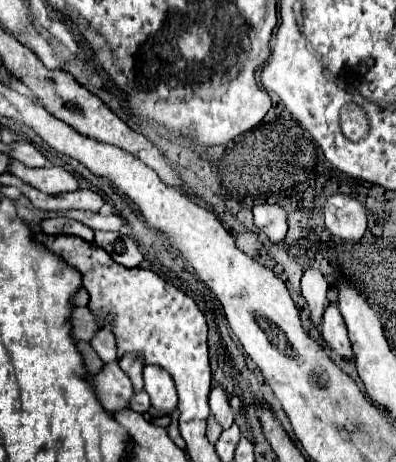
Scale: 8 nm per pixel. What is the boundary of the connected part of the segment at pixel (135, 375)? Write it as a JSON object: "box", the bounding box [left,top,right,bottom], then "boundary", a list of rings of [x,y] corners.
{"box":[118,353,144,391],"boundary":[[[128,353],[128,355],[122,355],[122,359],[118,361],[122,371],[132,379],[132,385],[134,385],[134,391],[142,391],[144,389],[144,381],[142,381],[142,369],[144,369],[144,359],[140,353]]]}

